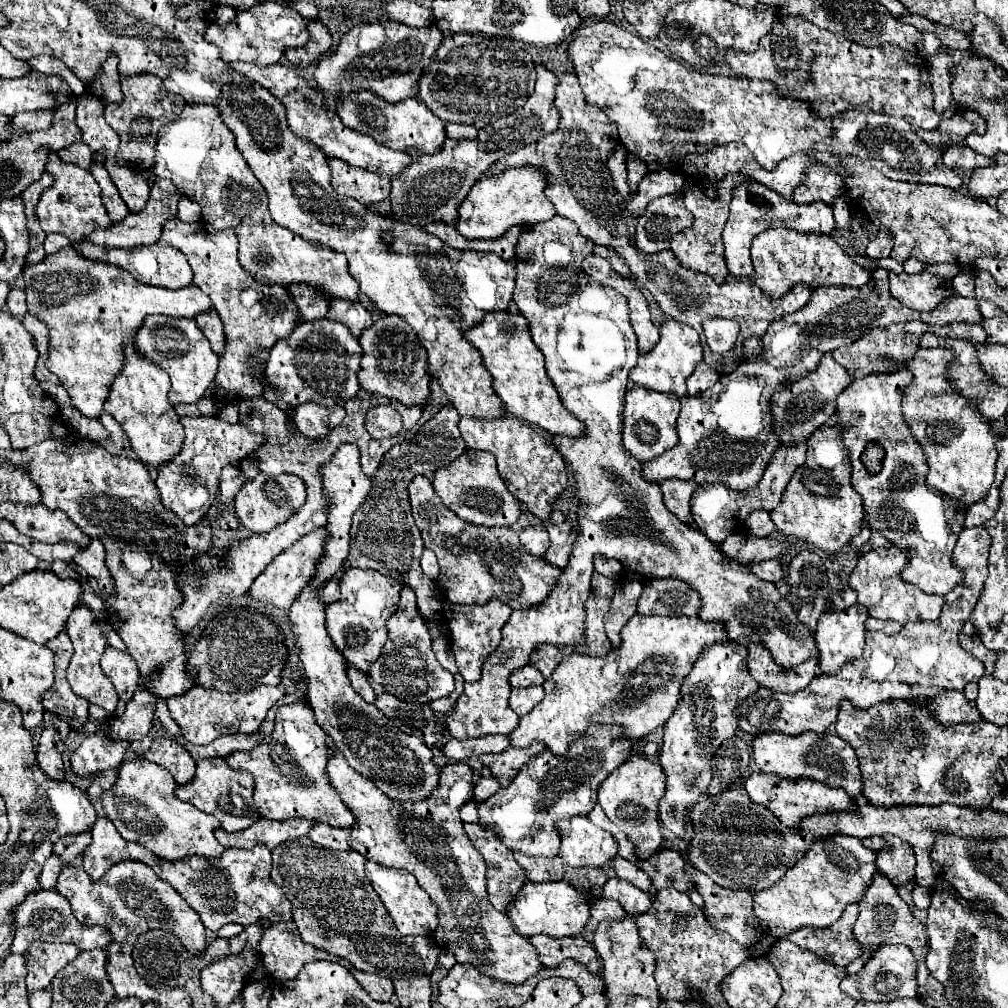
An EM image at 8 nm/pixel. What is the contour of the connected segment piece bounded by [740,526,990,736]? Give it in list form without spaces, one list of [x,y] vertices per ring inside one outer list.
[[[984,526],[964,528],[952,554],[954,566],[962,572],[962,582],[944,596],[944,610],[936,622],[906,622],[894,636],[868,630],[862,658],[846,662],[836,674],[814,676],[804,690],[794,694],[770,692],[760,686],[758,692],[748,696],[740,706],[740,728],[752,736],[776,730],[788,736],[808,730],[822,734],[836,722],[842,700],[852,702],[856,708],[870,708],[882,700],[932,698],[944,688],[964,690],[966,684],[978,682],[984,676],[984,664],[960,648],[958,634],[964,622],[970,618],[988,576],[988,548],[990,536]]]

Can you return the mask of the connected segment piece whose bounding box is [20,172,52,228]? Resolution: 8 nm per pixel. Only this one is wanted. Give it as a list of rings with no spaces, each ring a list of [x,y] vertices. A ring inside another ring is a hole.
[[[48,172],[42,174],[40,180],[36,180],[34,184],[30,184],[24,192],[22,192],[22,202],[24,202],[24,208],[26,208],[26,218],[28,218],[28,228],[40,228],[38,222],[36,222],[36,204],[38,204],[38,198],[40,194],[52,184],[52,176],[48,176]]]

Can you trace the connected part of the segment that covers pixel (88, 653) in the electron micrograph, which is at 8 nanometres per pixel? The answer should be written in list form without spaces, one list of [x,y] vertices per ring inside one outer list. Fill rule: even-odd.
[[[86,606],[76,608],[70,614],[70,618],[68,618],[66,632],[68,632],[68,636],[70,636],[72,644],[74,644],[74,654],[72,654],[70,666],[66,670],[66,680],[70,682],[72,690],[78,696],[86,698],[92,704],[102,706],[106,712],[114,712],[116,706],[118,706],[118,696],[116,696],[116,690],[114,690],[112,682],[100,670],[100,656],[102,656],[102,652],[106,648],[106,636],[100,632],[98,622],[96,622],[96,616]]]

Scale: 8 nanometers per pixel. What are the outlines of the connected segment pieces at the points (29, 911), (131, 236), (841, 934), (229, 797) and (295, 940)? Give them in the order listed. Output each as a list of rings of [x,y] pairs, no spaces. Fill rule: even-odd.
[[[38,890],[36,894],[28,894],[28,898],[22,902],[20,908],[14,910],[14,942],[10,946],[10,952],[24,954],[26,948],[34,940],[46,940],[46,942],[70,942],[76,944],[80,950],[94,950],[104,948],[110,942],[110,936],[104,928],[88,928],[76,922],[76,916],[72,914],[70,902],[58,892],[58,890]]]
[[[158,180],[158,182],[152,184],[150,198],[148,198],[146,206],[144,206],[144,210],[140,210],[136,214],[128,214],[122,222],[112,224],[108,230],[96,230],[96,232],[92,232],[86,240],[92,242],[92,244],[110,246],[110,248],[124,248],[124,250],[132,250],[132,248],[138,248],[138,246],[148,246],[152,242],[158,242],[164,222],[168,218],[176,216],[176,204],[178,204],[180,198],[182,198],[182,194],[178,192],[178,188],[172,182]]]
[[[848,904],[840,920],[832,926],[832,930],[830,928],[810,928],[810,934],[808,934],[808,928],[800,928],[792,932],[788,940],[798,944],[800,948],[808,948],[820,956],[826,956],[838,966],[848,966],[852,960],[856,960],[862,954],[860,942],[856,942],[852,934],[852,926],[856,918],[858,918],[858,906]]]
[[[202,758],[196,760],[196,776],[188,786],[178,786],[176,796],[184,802],[190,802],[204,810],[206,814],[212,814],[218,818],[220,826],[226,832],[240,832],[254,824],[258,820],[256,808],[254,808],[254,780],[250,774],[234,772],[224,758]]]
[[[276,922],[264,932],[260,940],[260,954],[266,972],[276,980],[294,980],[302,966],[312,960],[336,960],[350,966],[344,958],[334,958],[324,954],[324,950],[316,950],[316,946],[306,944],[296,926],[288,926],[288,922]]]

